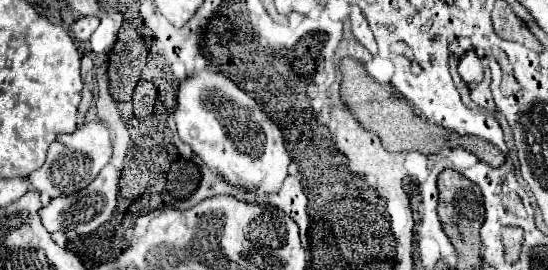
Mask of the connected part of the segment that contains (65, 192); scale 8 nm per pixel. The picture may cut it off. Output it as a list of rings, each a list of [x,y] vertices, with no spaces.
[[[89,122],[89,124],[79,126],[73,134],[59,136],[49,146],[49,154],[47,154],[45,164],[41,168],[37,168],[35,172],[31,172],[29,182],[31,182],[31,186],[37,192],[45,192],[51,198],[73,196],[79,190],[87,188],[95,180],[95,176],[105,168],[105,164],[109,162],[109,158],[111,158],[109,130],[101,122]]]

